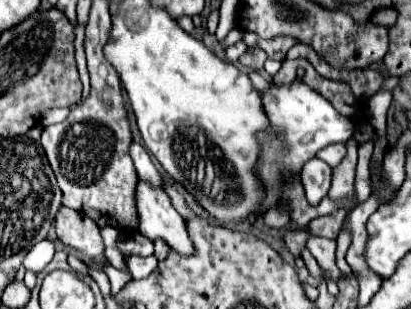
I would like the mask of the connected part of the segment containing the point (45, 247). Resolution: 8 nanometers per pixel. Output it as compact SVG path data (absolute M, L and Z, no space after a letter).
M49 239L39 241L37 245L31 247L31 251L28 251L23 266L28 271L41 272L53 259L53 253L55 253L55 247Z

